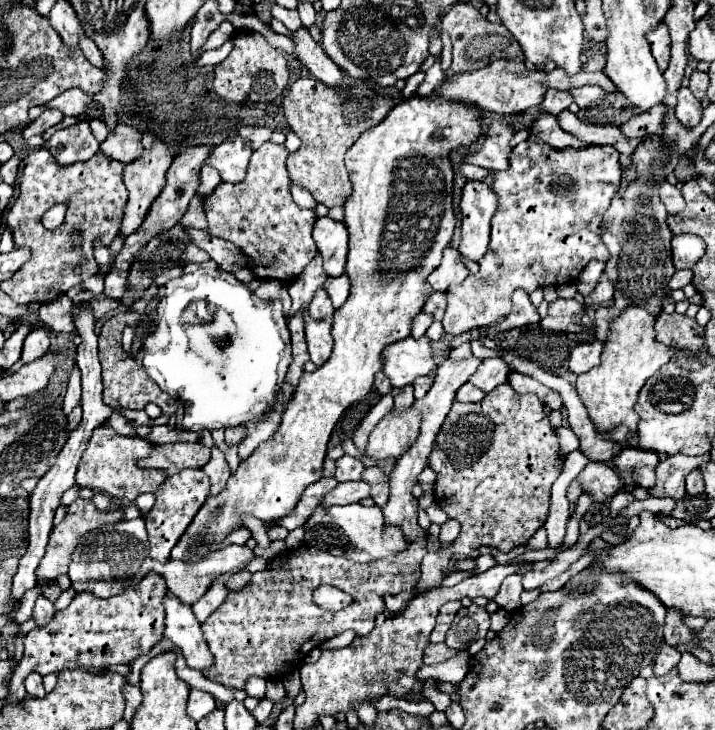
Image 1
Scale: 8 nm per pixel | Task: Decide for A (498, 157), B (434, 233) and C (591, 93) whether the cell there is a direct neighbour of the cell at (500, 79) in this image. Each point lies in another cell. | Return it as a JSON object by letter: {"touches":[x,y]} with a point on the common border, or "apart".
{"A":{"touches":[510,113]},"B":{"touches":[457,101]},"C":{"touches":[591,84]}}

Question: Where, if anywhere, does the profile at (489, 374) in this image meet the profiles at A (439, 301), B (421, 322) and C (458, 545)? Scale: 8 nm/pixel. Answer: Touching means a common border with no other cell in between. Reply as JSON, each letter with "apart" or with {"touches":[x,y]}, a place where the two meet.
{"A":"apart","B":"apart","C":{"touches":[496,385]}}

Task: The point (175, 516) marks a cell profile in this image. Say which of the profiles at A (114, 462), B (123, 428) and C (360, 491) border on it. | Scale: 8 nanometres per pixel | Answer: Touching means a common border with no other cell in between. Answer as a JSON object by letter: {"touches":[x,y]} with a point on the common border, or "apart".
{"A":{"touches":[159,484]},"B":"apart","C":"apart"}

